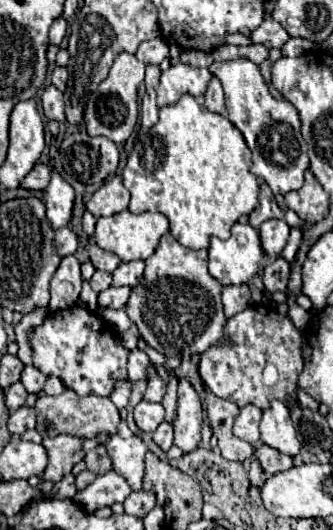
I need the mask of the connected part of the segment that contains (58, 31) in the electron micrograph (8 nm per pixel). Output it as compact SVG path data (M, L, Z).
M64 18L54 20L54 24L52 24L52 28L50 28L50 44L60 46L64 34L66 34L66 20L64 20Z

